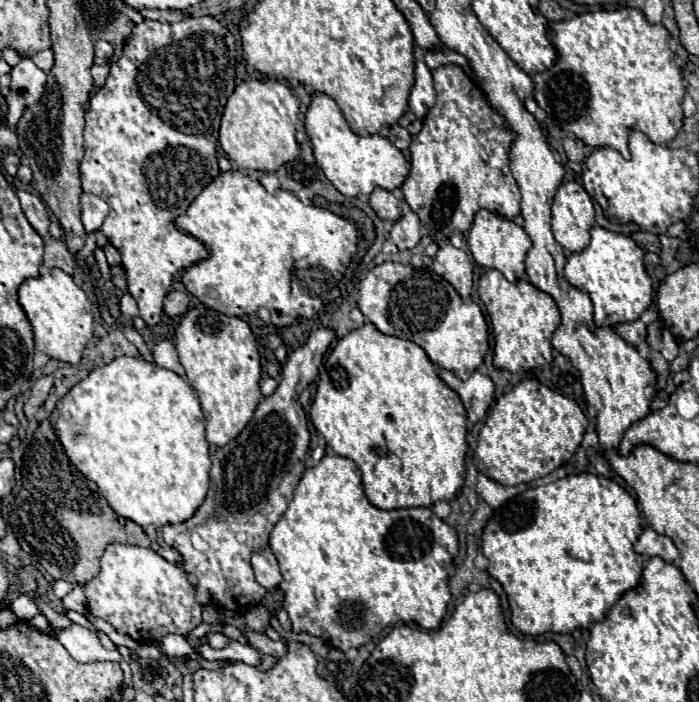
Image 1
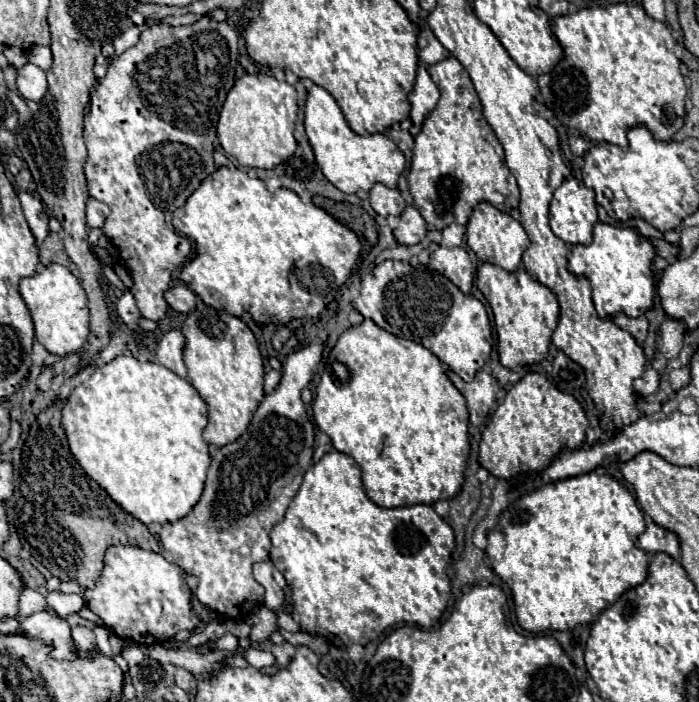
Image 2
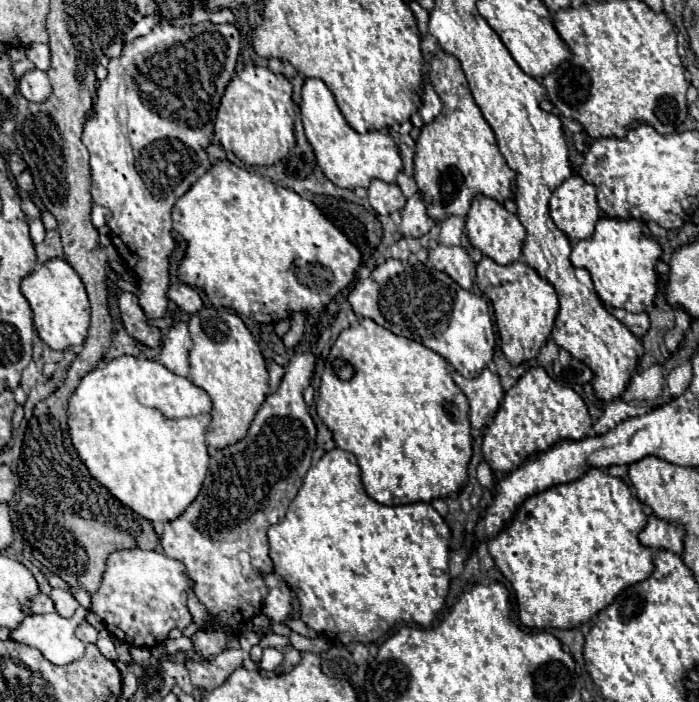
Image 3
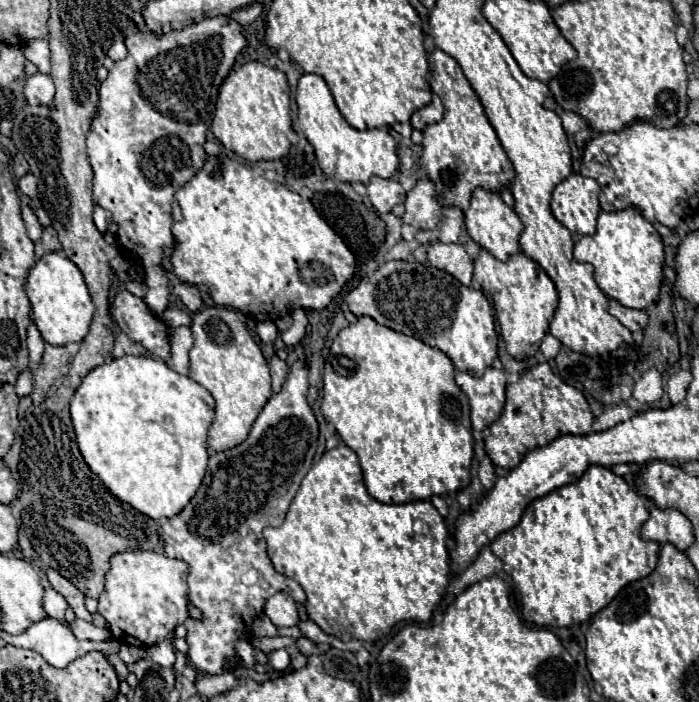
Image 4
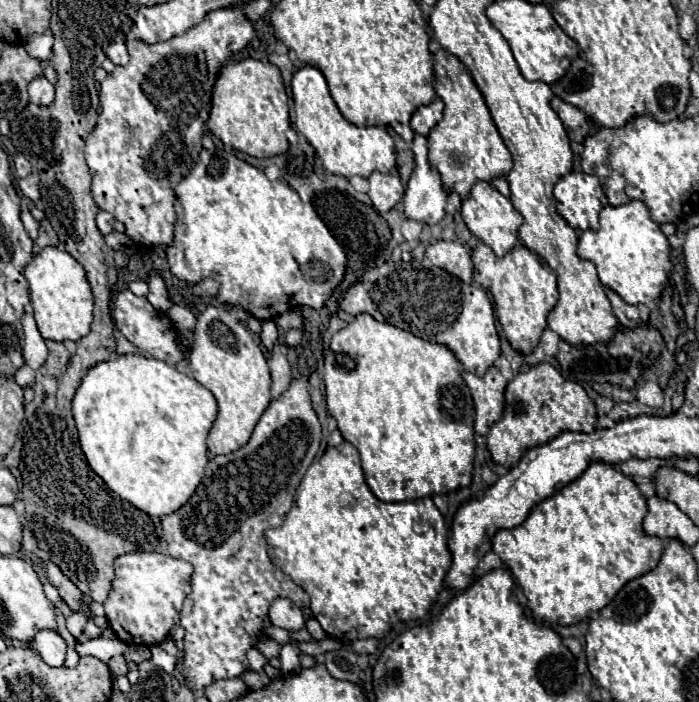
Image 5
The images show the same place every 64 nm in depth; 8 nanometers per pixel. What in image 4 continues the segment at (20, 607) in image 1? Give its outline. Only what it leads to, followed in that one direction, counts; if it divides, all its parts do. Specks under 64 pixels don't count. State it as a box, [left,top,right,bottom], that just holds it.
[42,588,66,620]

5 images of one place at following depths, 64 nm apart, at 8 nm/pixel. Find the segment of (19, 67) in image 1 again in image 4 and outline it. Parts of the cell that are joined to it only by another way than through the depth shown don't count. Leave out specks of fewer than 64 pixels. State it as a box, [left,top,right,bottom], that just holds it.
[24,72,54,104]

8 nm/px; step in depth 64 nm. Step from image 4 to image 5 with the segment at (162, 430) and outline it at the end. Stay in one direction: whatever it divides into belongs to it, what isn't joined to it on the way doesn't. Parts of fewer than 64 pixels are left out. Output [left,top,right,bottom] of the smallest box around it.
[72,354,218,516]

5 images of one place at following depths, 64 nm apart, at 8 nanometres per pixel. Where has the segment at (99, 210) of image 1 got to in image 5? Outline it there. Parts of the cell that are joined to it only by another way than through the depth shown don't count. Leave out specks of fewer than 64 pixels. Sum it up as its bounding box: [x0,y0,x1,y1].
[96,210,114,234]

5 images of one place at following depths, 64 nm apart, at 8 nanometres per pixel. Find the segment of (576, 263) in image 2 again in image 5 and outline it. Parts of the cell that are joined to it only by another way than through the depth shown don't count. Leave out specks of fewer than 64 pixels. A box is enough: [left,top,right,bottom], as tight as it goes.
[578,200,672,304]

